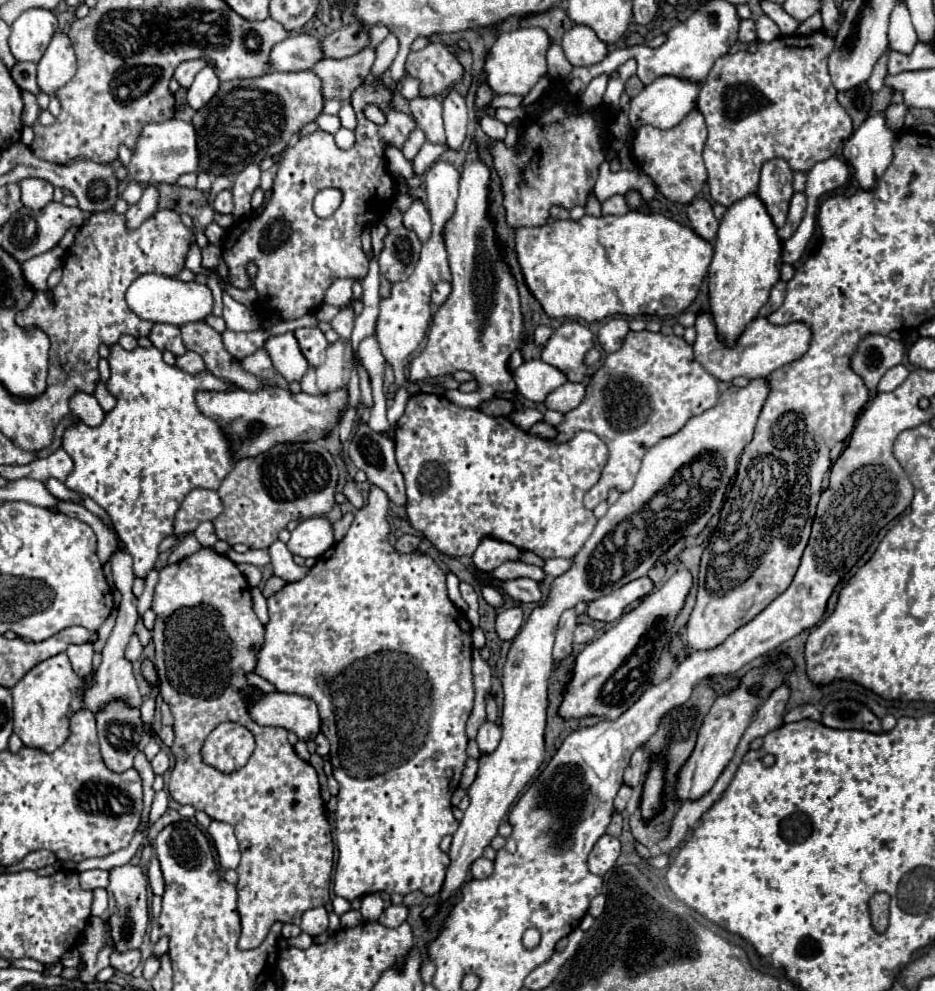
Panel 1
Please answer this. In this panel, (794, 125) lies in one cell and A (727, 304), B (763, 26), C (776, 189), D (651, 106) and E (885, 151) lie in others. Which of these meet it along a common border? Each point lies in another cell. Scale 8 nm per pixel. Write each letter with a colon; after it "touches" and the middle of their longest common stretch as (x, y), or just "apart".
A: touches (741, 198)
B: touches (769, 42)
C: touches (768, 160)
D: touches (698, 94)
E: touches (846, 140)

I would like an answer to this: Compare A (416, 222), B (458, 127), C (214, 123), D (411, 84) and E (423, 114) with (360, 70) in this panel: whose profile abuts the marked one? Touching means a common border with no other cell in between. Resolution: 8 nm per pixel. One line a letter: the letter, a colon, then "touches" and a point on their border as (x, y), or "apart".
A: apart
B: apart
C: touches (321, 83)
D: apart
E: apart

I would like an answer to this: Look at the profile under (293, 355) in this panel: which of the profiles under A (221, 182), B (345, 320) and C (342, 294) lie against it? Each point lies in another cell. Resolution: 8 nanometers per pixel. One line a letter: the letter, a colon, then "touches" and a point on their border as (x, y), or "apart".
A: apart
B: apart
C: apart

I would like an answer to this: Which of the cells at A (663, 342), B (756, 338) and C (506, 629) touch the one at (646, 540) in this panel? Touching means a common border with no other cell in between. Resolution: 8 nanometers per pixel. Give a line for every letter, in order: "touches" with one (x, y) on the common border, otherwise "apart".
A: touches (669, 436)
B: touches (758, 376)
C: touches (519, 630)

